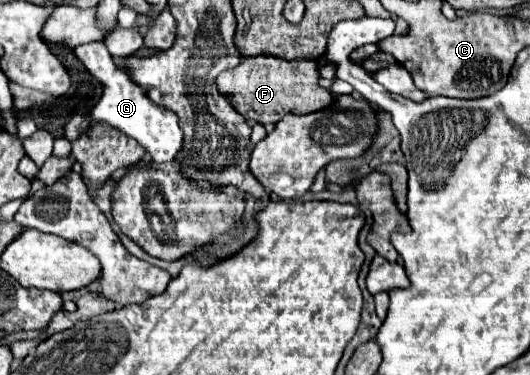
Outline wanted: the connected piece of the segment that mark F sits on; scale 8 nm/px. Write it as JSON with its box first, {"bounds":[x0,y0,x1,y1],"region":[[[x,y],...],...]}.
{"bounds":[217,55,335,125],"region":[[[275,55],[245,57],[239,67],[223,71],[217,77],[219,91],[233,99],[235,109],[251,121],[261,125],[279,123],[287,113],[307,115],[313,111],[327,109],[335,103],[335,95],[319,85],[319,63],[315,59],[285,59]]]}

